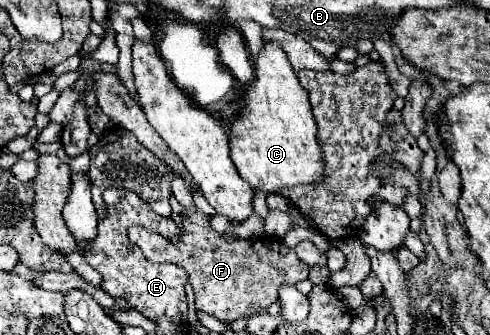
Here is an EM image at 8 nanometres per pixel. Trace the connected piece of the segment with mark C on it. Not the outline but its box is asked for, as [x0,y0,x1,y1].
[230,43,324,195]

